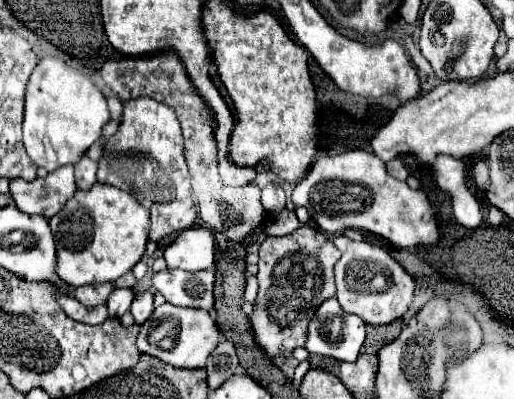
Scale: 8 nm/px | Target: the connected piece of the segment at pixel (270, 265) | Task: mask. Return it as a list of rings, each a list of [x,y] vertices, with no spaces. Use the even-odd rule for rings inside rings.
[[[301,226],[287,236],[267,236],[259,250],[259,294],[255,310],[249,316],[255,342],[269,358],[291,358],[293,350],[305,346],[307,326],[323,304],[335,296],[333,266],[339,260],[339,250],[321,230]]]

